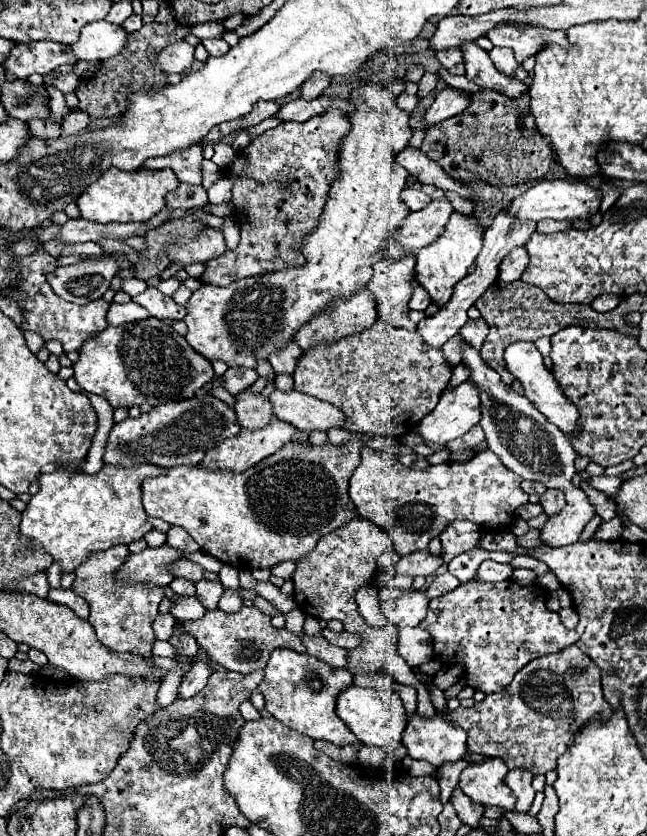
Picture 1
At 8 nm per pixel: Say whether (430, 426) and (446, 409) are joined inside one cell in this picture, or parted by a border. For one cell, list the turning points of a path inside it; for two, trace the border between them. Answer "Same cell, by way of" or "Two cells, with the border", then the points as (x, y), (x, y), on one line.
Same cell, by way of (440, 420)

